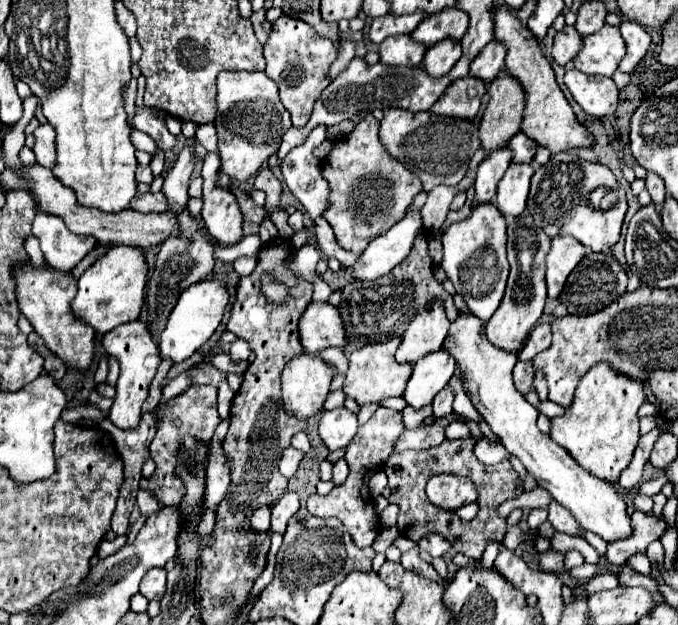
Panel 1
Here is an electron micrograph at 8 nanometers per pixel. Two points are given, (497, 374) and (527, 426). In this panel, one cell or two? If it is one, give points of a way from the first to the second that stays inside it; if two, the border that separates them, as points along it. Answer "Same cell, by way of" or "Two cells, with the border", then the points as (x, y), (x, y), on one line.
Same cell, by way of (500, 406)

